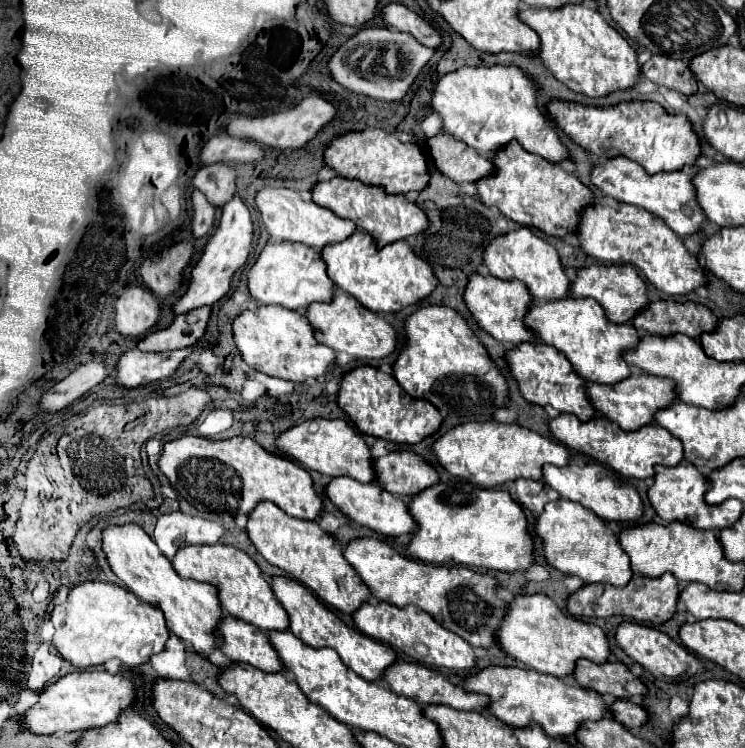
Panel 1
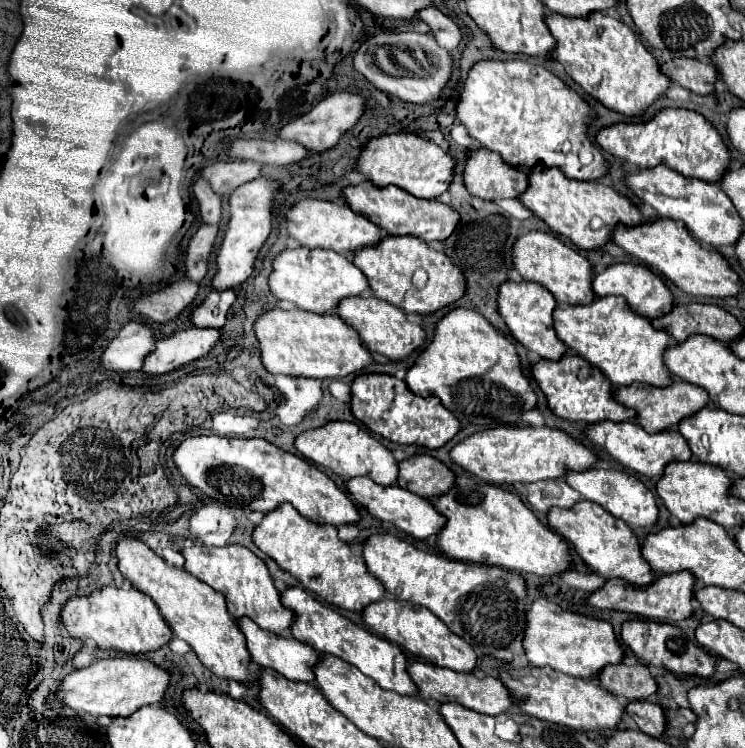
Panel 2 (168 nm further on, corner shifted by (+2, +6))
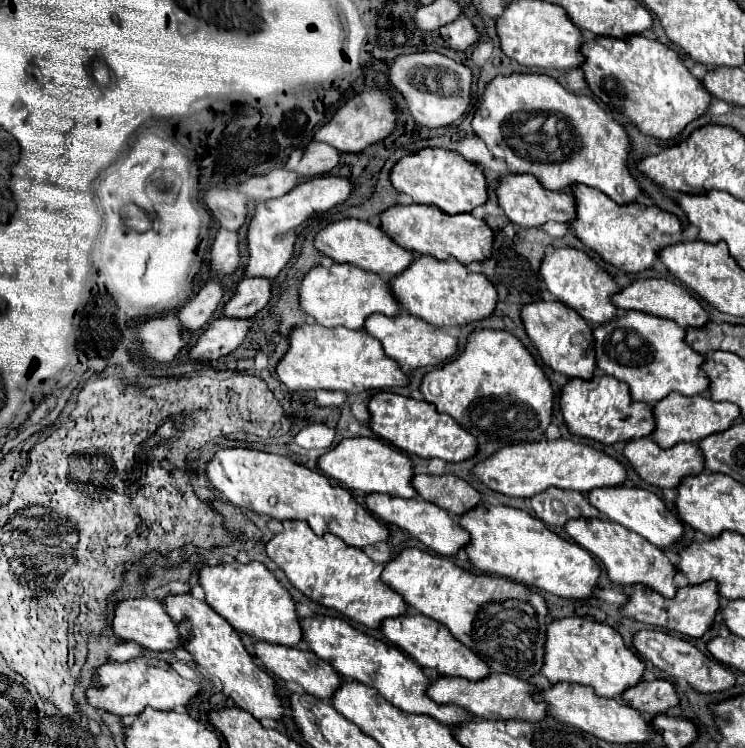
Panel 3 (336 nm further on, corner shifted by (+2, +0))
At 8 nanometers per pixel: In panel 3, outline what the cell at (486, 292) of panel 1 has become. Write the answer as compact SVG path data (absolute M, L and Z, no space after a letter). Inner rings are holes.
M535 301L521 307L521 321L523 321L525 333L535 343L545 365L549 365L551 369L567 377L583 377L583 379L593 377L595 359L593 355L589 357L591 327L573 309L569 309L561 301ZM575 335L581 335L581 341L575 341Z

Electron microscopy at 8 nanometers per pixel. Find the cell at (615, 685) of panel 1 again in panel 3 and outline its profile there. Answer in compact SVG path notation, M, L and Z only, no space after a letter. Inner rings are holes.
M665 679L639 681L637 685L625 689L619 695L619 699L625 705L629 705L629 707L641 711L641 713L647 713L647 715L665 713L679 703L673 683L669 683Z

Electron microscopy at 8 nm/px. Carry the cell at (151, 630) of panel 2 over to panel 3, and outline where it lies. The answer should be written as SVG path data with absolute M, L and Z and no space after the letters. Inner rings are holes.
M123 599L115 603L115 617L113 617L113 631L123 641L135 641L143 649L149 651L171 651L181 647L181 633L177 623L165 613L163 605L157 599Z

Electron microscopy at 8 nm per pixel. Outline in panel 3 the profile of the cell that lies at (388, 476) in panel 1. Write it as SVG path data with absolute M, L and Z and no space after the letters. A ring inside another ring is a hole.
M415 475L413 487L421 499L453 515L461 515L481 501L481 495L469 483L455 475Z

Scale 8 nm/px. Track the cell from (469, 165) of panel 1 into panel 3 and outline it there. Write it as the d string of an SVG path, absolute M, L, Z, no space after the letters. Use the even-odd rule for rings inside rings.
M509 173L509 175L499 177L497 185L495 185L495 195L497 195L499 207L503 209L503 213L509 217L511 223L515 223L519 227L539 227L545 221L567 223L567 221L571 221L571 217L575 217L573 197L567 191L543 189L539 185L539 181L535 181L535 177L531 177L531 175Z

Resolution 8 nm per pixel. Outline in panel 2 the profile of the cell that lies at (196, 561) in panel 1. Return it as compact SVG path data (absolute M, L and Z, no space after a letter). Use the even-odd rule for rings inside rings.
M195 545L191 549L183 549L185 571L207 583L211 589L219 591L227 599L227 609L235 619L249 617L261 629L271 633L283 633L293 625L295 613L283 607L281 595L267 571L267 565L247 547L243 545L225 545L225 547L203 547Z

